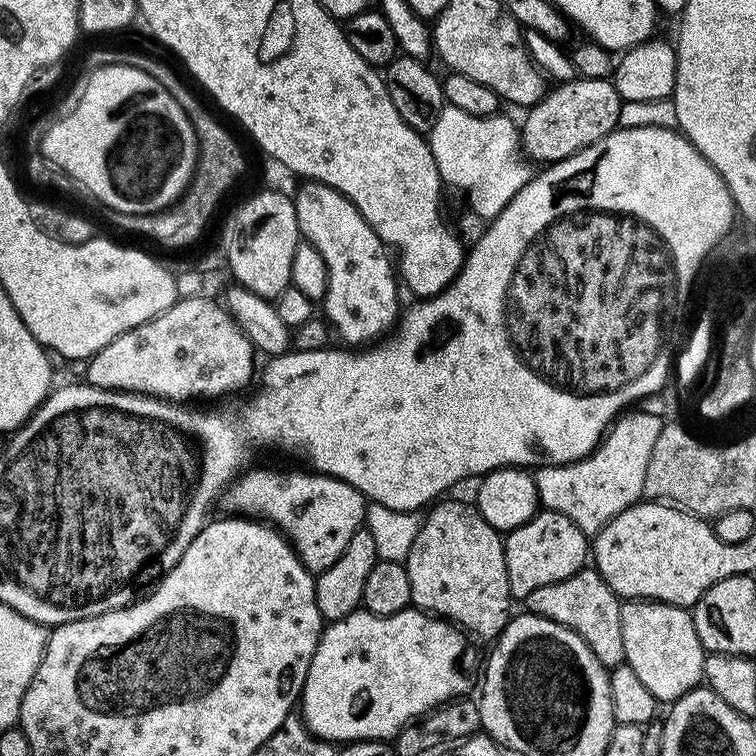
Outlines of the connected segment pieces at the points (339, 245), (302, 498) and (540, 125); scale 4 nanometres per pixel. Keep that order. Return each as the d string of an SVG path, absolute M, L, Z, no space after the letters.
M304 182L301 185L301 188L294 192L300 235L307 243L314 246L314 250L318 250L318 254L322 254L322 262L326 262L328 267L328 289L322 301L325 312L323 315L334 329L335 339L337 336L341 340L337 340L341 345L371 345L393 331L402 312L402 307L400 308L399 302L396 301L397 277L394 275L393 261L392 264L388 261L389 249L381 240L380 235L370 226L370 222L362 218L354 202L338 194L338 190L315 182Z
M249 467L222 493L225 513L267 522L280 529L308 571L318 574L338 562L342 550L364 524L366 498L354 486L315 470L271 472Z
M575 79L558 85L553 92L551 89L537 104L527 109L525 116L528 117L525 118L524 124L522 120L522 148L529 161L537 162L536 160L541 160L541 165L544 166L556 164L560 160L578 154L578 150L598 142L606 134L616 131L619 125L619 112L622 101L618 90L612 85L611 79Z

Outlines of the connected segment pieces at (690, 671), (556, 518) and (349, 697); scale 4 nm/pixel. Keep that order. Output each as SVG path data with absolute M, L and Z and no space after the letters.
M629 600L621 603L622 643L626 646L624 663L638 674L638 678L654 694L658 702L674 702L684 696L691 688L697 687L704 679L705 650L698 638L698 630L694 630L692 613L689 609L680 608L676 604L661 604L646 600Z
M547 510L537 511L535 518L518 526L514 531L503 537L504 553L506 554L506 578L510 582L510 594L513 601L522 602L532 591L542 586L550 586L554 582L562 582L570 578L575 572L585 567L590 560L590 540L585 536L570 518L566 518L557 512Z
M415 606L403 608L398 614L389 616L375 616L367 610L351 612L346 618L331 621L320 636L314 658L310 658L304 691L298 701L299 715L304 725L322 740L395 741L406 725L467 693L464 692L468 688L464 655L468 652L468 643L469 637L455 624L430 612L422 612Z

